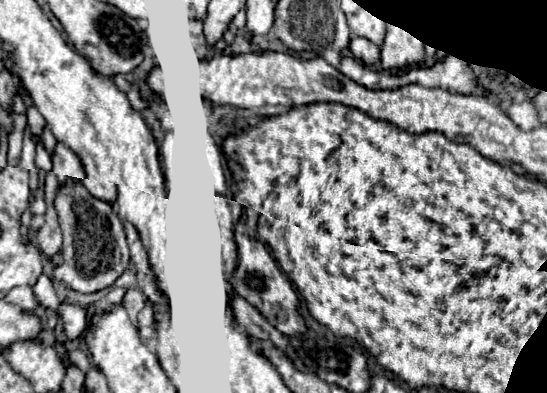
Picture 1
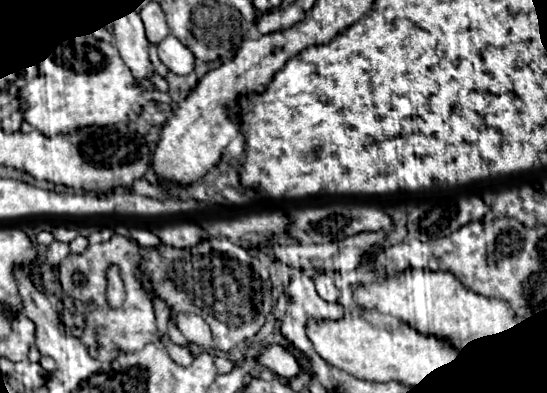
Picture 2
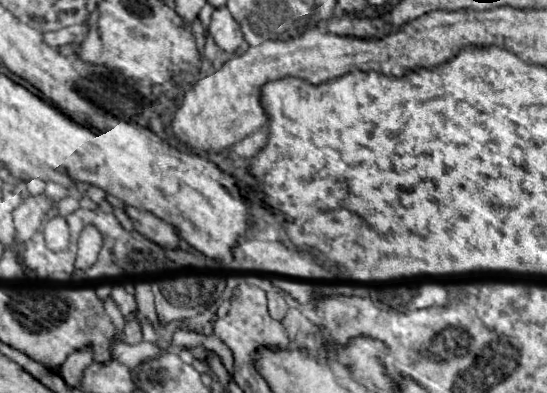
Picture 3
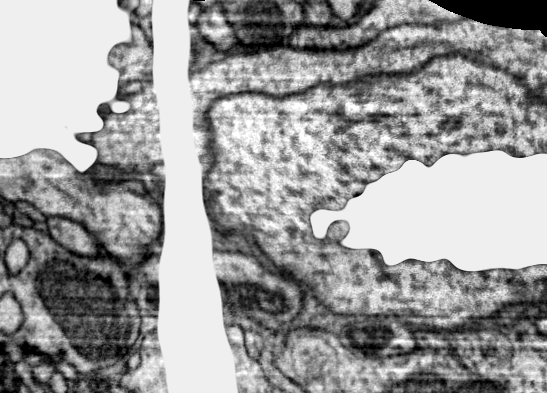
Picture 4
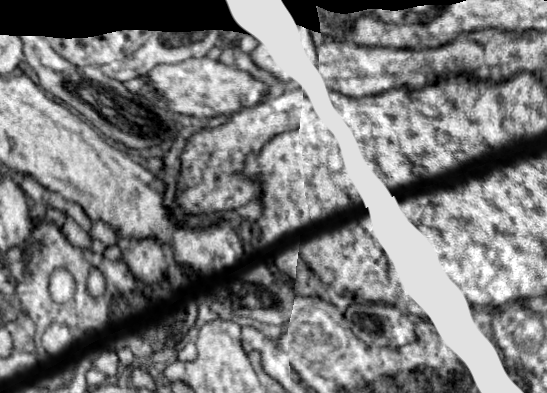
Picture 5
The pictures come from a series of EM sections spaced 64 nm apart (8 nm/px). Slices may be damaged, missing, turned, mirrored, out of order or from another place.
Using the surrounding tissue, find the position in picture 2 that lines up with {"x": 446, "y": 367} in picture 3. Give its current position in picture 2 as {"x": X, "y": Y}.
{"x": 507, "y": 276}

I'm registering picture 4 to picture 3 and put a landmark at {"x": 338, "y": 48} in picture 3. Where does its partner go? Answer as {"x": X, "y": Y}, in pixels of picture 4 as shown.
{"x": 305, "y": 66}

